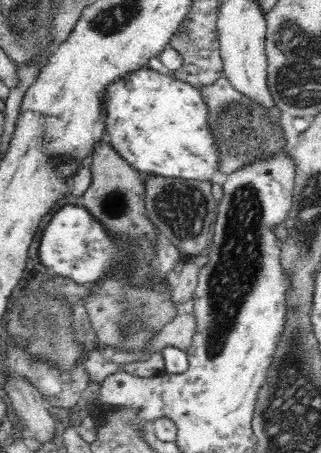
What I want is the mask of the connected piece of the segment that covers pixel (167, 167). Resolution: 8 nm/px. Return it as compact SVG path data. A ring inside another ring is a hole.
M144 67L141 71L136 71L124 80L111 85L108 93L105 138L130 165L143 175L182 177L186 180L212 183L212 175L220 169L222 151L216 145L216 139L212 135L210 123L208 123L209 108L200 88Z

